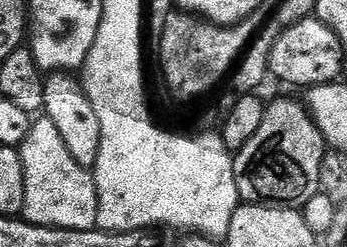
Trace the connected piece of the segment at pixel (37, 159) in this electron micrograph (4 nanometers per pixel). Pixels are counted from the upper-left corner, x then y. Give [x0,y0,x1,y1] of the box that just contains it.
[19,114,99,231]

